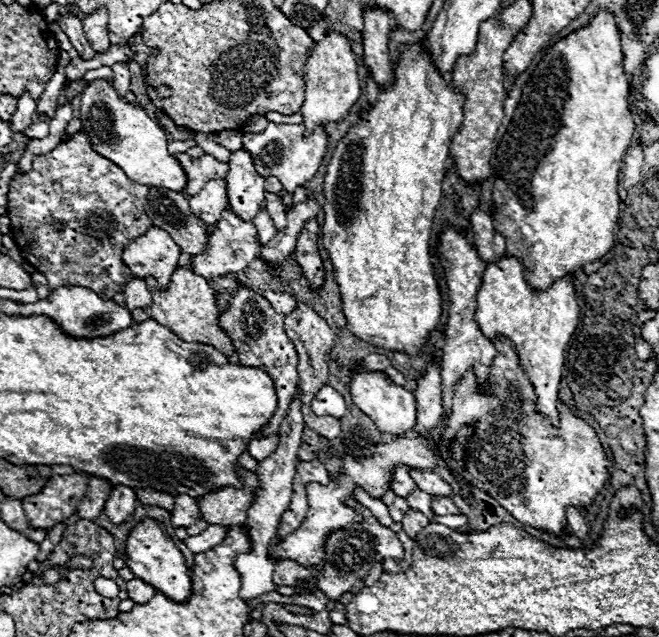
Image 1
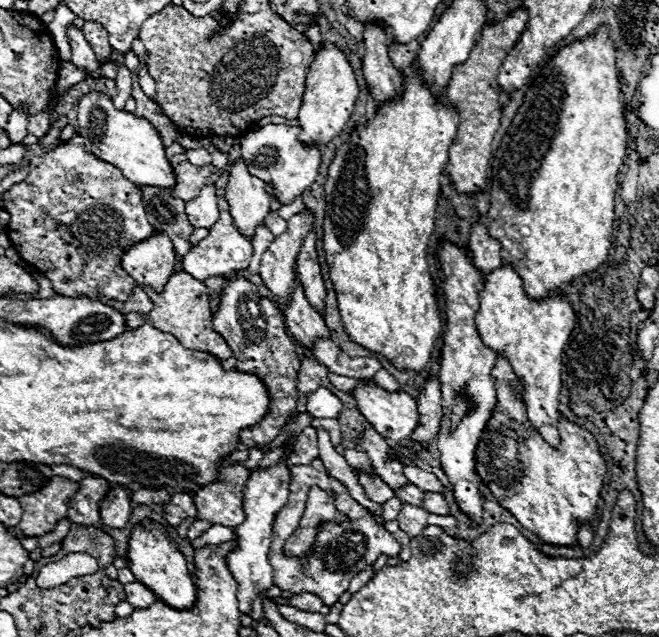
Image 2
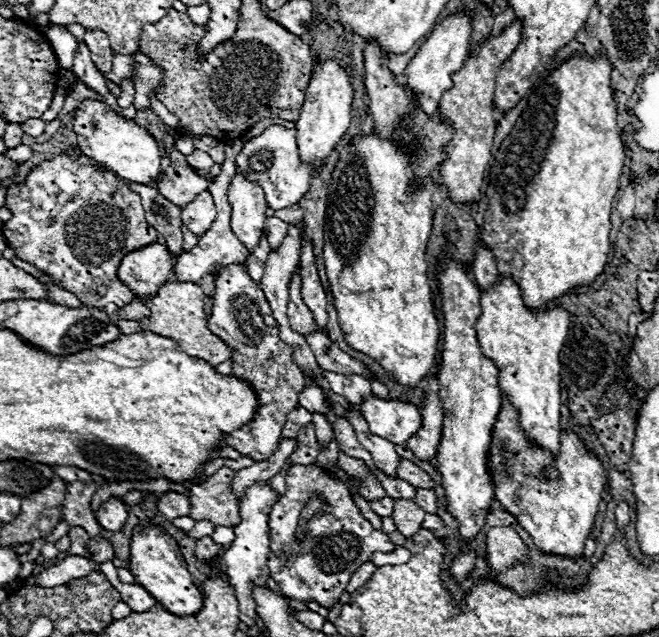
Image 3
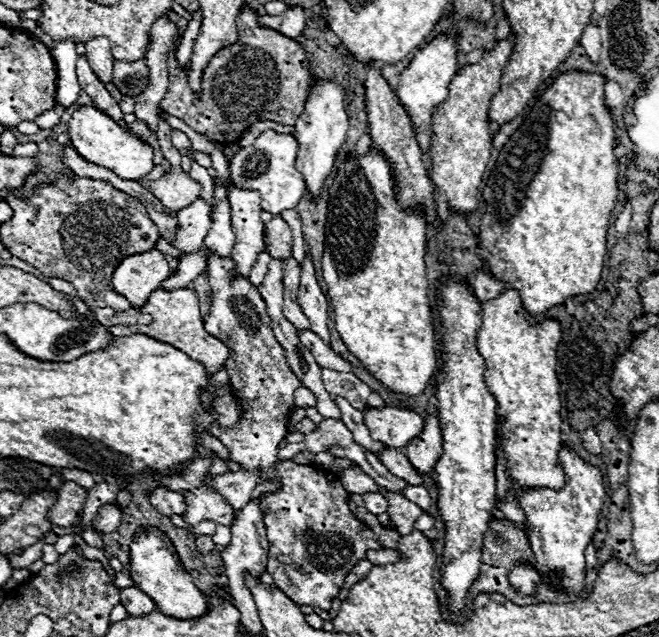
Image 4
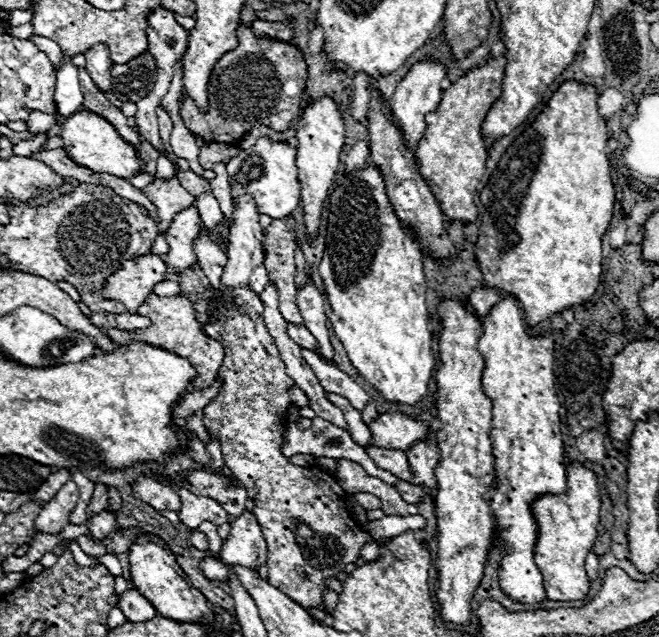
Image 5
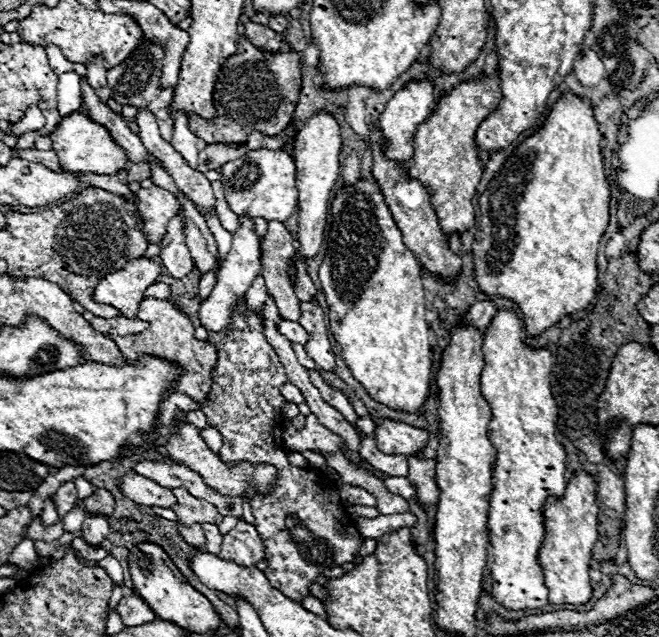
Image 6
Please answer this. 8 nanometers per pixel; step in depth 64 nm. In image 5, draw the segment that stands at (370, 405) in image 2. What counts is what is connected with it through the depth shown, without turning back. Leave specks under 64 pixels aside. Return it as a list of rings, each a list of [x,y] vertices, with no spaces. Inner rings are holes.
[[[380,414],[372,424],[372,442],[378,448],[402,450],[412,448],[414,442],[422,442],[428,436],[428,428],[404,414]]]

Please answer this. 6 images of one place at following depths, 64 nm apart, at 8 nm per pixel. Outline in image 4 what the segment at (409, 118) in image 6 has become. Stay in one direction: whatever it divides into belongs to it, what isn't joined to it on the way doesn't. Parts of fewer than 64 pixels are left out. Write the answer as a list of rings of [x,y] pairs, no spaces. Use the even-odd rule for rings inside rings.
[[[454,34],[438,36],[426,48],[422,48],[414,56],[410,66],[400,74],[400,80],[396,86],[396,96],[412,120],[414,134],[420,134],[430,128],[430,124],[432,124],[430,114],[444,102],[444,98],[448,94],[448,84],[452,82],[452,78],[456,74],[456,52],[458,50],[456,50]]]

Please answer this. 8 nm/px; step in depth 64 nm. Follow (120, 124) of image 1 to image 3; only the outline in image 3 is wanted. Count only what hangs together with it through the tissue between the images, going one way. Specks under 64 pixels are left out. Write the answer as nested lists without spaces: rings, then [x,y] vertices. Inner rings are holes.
[[[84,100],[76,112],[74,112],[74,134],[78,148],[84,156],[92,158],[98,164],[104,164],[112,172],[116,172],[120,178],[128,182],[140,182],[140,184],[154,184],[160,176],[160,148],[154,142],[154,138],[136,122],[126,120],[122,116],[116,116],[106,104],[98,100]]]

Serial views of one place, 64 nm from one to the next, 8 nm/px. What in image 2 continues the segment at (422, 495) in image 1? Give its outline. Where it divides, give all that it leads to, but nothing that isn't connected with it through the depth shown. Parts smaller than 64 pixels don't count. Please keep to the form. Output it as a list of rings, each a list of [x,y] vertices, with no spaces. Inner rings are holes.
[[[408,484],[400,490],[394,490],[394,496],[400,498],[402,502],[408,502],[408,504],[414,504],[414,506],[422,506],[422,490],[416,488],[414,484]]]

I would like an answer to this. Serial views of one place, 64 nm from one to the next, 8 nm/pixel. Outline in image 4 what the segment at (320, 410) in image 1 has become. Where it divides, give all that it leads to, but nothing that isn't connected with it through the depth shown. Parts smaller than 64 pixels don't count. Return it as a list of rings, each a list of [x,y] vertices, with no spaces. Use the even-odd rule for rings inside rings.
[[[296,388],[294,390],[294,398],[296,398],[296,406],[298,408],[306,408],[306,406],[316,406],[316,398],[308,388]]]

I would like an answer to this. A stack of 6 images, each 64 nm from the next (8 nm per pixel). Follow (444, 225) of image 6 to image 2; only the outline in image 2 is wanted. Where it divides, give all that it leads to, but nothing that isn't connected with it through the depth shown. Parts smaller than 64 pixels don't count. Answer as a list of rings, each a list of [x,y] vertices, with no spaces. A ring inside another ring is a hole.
[[[518,8],[498,26],[484,26],[480,42],[476,44],[468,60],[462,66],[456,66],[456,70],[452,72],[452,80],[446,90],[446,100],[450,106],[456,108],[460,126],[454,142],[450,144],[450,162],[446,166],[446,174],[460,194],[480,192],[482,186],[486,184],[486,170],[492,156],[492,138],[502,118],[502,104],[500,104],[496,76],[508,50],[516,46],[520,34],[524,32],[526,22],[528,22],[528,12],[524,8]]]

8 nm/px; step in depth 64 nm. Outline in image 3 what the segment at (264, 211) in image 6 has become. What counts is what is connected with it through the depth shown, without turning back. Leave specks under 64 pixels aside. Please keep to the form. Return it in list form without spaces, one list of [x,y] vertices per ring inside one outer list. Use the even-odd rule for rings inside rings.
[[[268,126],[262,134],[244,144],[242,152],[236,158],[236,172],[244,174],[250,182],[258,182],[266,194],[266,204],[272,210],[290,208],[298,204],[300,198],[310,188],[310,168],[300,162],[296,146],[296,130],[286,130],[282,126]]]

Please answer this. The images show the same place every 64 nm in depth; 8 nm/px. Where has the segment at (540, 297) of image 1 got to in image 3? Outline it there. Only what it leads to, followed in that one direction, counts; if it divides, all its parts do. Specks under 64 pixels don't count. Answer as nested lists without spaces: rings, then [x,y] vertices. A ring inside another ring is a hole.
[[[500,276],[498,284],[480,298],[482,314],[476,334],[482,352],[498,368],[498,390],[518,410],[518,424],[540,448],[558,454],[560,450],[560,350],[568,334],[568,312],[542,308],[532,312],[524,306],[522,292],[512,278]]]

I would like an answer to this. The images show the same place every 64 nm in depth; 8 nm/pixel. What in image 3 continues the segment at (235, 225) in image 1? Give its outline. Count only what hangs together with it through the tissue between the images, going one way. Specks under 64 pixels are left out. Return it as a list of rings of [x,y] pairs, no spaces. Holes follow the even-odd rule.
[[[232,140],[224,146],[224,152],[226,152],[226,160],[222,164],[222,172],[214,178],[214,182],[208,186],[212,198],[214,198],[214,206],[216,206],[216,222],[214,226],[198,240],[198,244],[184,252],[182,256],[178,256],[176,260],[176,266],[174,266],[174,278],[178,282],[198,282],[202,276],[206,274],[212,274],[216,266],[228,266],[228,264],[242,264],[246,262],[246,248],[242,246],[242,242],[236,238],[236,234],[232,232],[230,228],[230,202],[228,202],[227,192],[229,184],[236,174],[236,168],[234,168],[234,162],[236,162],[236,156],[240,154],[242,150],[242,140]]]

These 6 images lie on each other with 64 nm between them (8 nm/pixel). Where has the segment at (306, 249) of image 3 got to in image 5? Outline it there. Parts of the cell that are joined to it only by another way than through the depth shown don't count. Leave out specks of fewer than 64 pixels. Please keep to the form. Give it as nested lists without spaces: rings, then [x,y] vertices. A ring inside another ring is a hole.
[[[310,282],[298,292],[298,306],[300,314],[304,318],[304,326],[312,332],[316,338],[316,354],[322,360],[332,360],[334,350],[328,340],[328,314],[324,296],[316,290],[316,286]]]

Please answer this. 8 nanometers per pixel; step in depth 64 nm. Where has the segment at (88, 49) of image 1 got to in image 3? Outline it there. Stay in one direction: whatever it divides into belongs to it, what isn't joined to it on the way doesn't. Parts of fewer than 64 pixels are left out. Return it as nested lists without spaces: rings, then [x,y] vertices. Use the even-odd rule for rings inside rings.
[[[78,44],[76,56],[74,56],[74,74],[78,76],[78,82],[86,84],[90,90],[94,90],[96,94],[100,94],[100,100],[104,104],[108,104],[110,110],[114,110],[114,112],[120,114],[120,108],[116,104],[116,98],[108,92],[106,78],[100,76],[100,72],[96,70],[96,66],[92,62],[92,54],[86,48],[86,44]]]

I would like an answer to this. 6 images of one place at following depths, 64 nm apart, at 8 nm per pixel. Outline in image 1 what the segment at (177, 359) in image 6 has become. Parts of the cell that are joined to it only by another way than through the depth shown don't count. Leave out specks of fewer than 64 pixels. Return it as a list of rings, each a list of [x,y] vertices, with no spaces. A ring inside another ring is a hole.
[[[182,266],[172,274],[172,280],[166,290],[158,290],[154,280],[146,280],[146,284],[148,284],[148,290],[150,290],[152,302],[154,302],[150,308],[144,310],[148,318],[156,320],[162,326],[168,326],[184,342],[204,342],[204,344],[216,346],[216,350],[220,350],[224,356],[234,354],[234,346],[232,346],[230,338],[226,336],[226,332],[222,328],[218,328],[220,310],[216,306],[214,290],[206,278],[200,278],[192,270],[188,270],[188,266]]]

